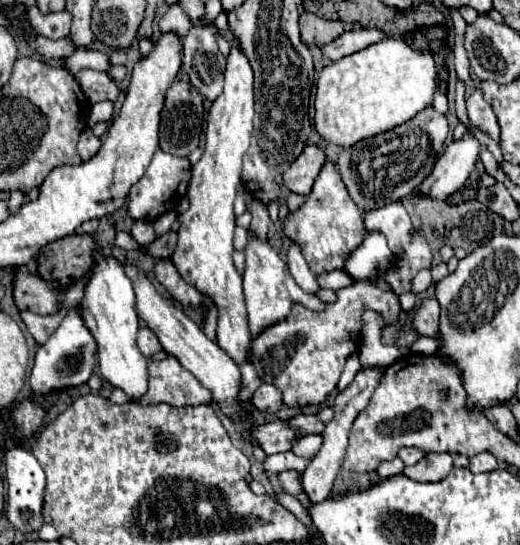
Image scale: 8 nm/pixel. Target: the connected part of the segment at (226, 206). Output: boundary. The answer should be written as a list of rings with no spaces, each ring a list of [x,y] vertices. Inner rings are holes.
[[[237,41],[231,43],[231,53],[227,57],[225,69],[225,87],[223,93],[213,101],[207,117],[207,143],[201,161],[193,167],[189,181],[187,197],[189,209],[179,215],[179,239],[171,255],[173,265],[179,275],[195,285],[201,293],[209,295],[217,305],[218,320],[216,342],[237,365],[247,361],[247,349],[251,343],[248,315],[241,289],[241,275],[233,267],[231,255],[233,247],[233,229],[235,229],[235,189],[241,181],[241,159],[249,149],[249,139],[253,131],[253,69]]]

